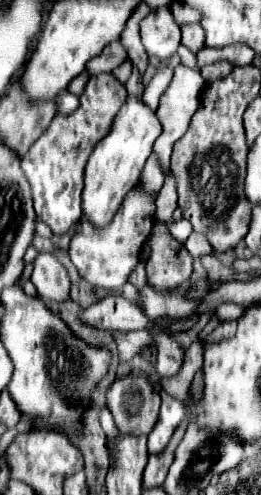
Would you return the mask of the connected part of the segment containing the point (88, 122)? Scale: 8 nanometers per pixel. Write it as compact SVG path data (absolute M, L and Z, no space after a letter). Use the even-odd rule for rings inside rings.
M112 74L92 76L80 96L80 108L72 114L58 114L46 134L42 134L32 148L22 156L22 170L32 186L32 198L38 218L50 226L54 236L66 234L82 214L84 166L94 146L108 134L112 120L126 102L126 88L114 80Z

